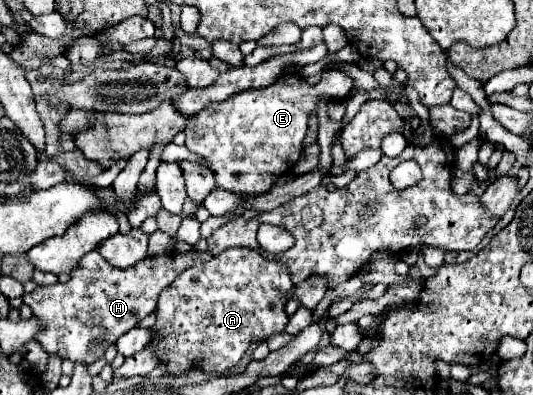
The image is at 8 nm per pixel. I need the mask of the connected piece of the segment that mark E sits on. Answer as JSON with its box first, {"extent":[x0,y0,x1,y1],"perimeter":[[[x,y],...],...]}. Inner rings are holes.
{"extent":[185,70,353,194],"perimeter":[[[323,70],[323,78],[313,86],[295,72],[283,74],[267,88],[235,94],[191,116],[185,128],[185,146],[207,162],[219,188],[235,194],[265,194],[271,190],[273,180],[289,172],[299,160],[307,122],[317,112],[317,104],[323,98],[347,100],[351,90],[353,78],[341,70]]]}

